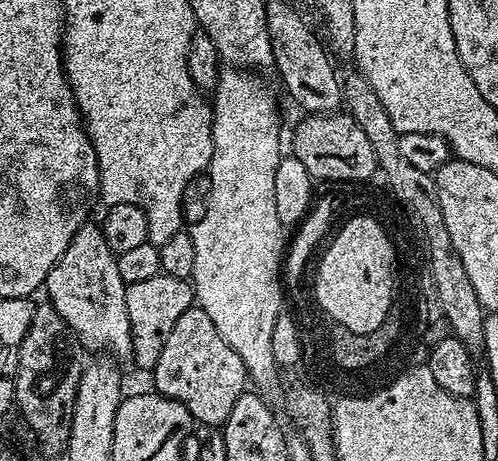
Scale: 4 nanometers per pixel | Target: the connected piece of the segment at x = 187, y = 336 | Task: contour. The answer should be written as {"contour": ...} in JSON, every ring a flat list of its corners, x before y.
{"contour":[[198,306,185,310,185,314,177,318,173,331,165,341,165,350,161,350,161,358,157,358,153,376,154,391,181,402,196,425,212,430,226,422,237,398,241,398,241,394,249,388,247,371,237,350,233,350,233,346,217,334,213,318,209,318,209,314]]}

